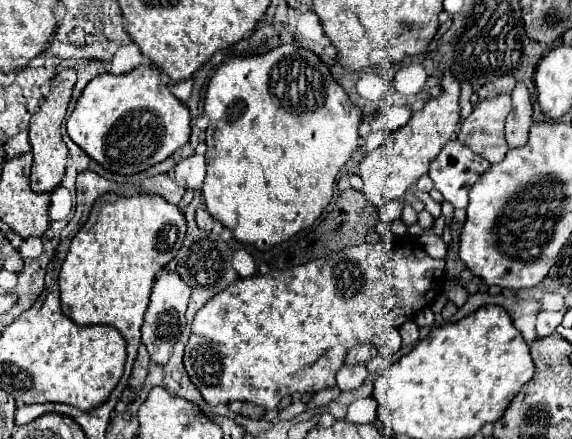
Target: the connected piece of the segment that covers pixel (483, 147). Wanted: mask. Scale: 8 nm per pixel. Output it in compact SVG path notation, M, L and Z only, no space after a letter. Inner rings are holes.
M498 95L480 101L470 117L462 121L458 141L490 163L502 161L508 151L504 121L510 111L510 95Z

